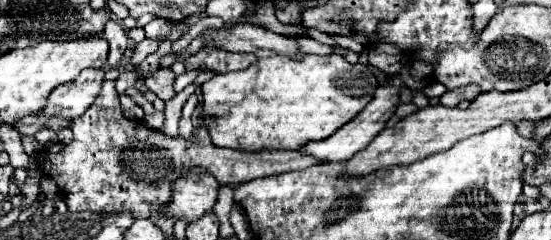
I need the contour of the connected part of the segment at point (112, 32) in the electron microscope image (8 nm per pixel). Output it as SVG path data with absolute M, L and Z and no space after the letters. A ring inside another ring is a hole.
M109 20L105 24L103 36L109 40L109 60L107 60L107 64L117 68L121 58L123 58L123 54L125 54L125 50L127 50L129 38L127 38L125 30L119 26L119 22L115 22L115 20Z

